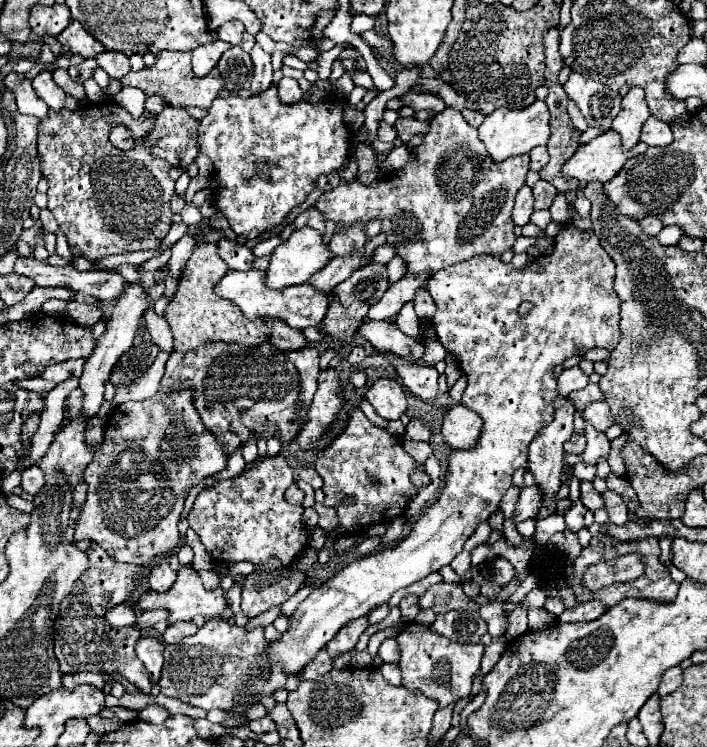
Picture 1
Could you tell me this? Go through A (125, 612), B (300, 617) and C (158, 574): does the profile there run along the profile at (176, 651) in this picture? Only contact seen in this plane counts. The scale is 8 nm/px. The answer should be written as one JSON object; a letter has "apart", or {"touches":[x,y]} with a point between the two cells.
{"A":"apart","B":{"touches":[237,693]},"C":"apart"}

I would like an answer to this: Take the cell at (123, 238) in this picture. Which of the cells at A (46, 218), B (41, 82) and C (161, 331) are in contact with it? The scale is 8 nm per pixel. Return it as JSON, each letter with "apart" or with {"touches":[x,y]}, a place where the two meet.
{"A":{"touches":[54,216]},"B":{"touches":[56,109]},"C":"apart"}

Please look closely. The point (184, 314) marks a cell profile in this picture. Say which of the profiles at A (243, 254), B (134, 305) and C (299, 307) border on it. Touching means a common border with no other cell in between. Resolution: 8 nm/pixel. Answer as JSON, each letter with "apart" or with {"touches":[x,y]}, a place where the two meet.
{"A":{"touches":[220,257]},"B":"apart","C":{"touches":[241,311]}}

